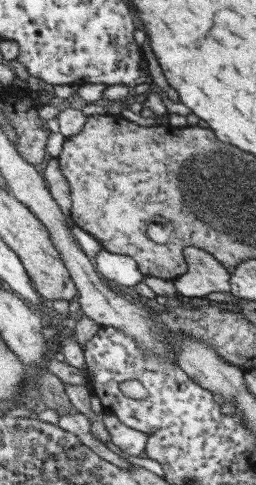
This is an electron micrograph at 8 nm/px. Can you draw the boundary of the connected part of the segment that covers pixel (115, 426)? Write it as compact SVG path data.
M106 411L102 414L102 418L103 426L107 428L107 434L109 434L109 441L115 447L119 447L123 453L127 453L131 457L142 456L145 447L145 434L123 425L115 415Z

